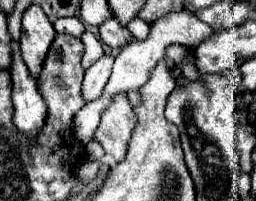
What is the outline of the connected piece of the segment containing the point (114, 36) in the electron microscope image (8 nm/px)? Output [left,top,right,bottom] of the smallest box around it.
[100,17,132,47]

